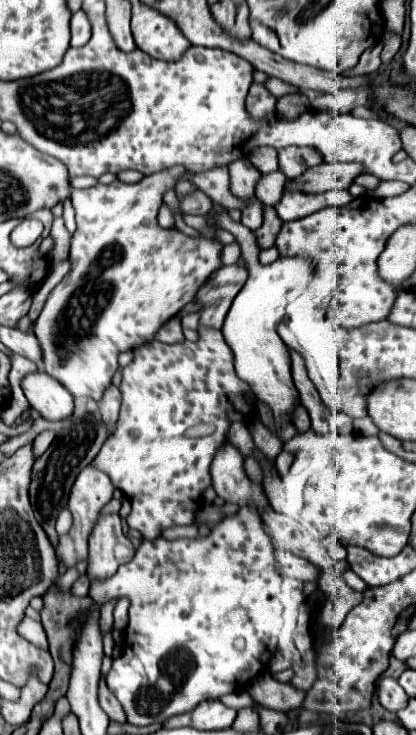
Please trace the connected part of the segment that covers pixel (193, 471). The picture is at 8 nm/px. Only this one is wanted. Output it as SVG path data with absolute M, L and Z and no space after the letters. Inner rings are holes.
M200 327L196 343L182 341L164 345L160 341L150 341L134 349L134 361L122 371L120 391L122 409L116 429L104 441L92 465L104 471L112 479L112 485L130 499L132 513L126 519L128 527L138 529L144 539L156 539L166 527L190 525L194 521L194 515L200 509L198 503L202 491L212 483L210 466L214 453L226 439L232 419L240 417L244 423L252 421L254 407L240 397L240 393L250 391L250 387L234 373L232 351L228 349L222 333ZM226 405L234 405L236 413L228 413Z

